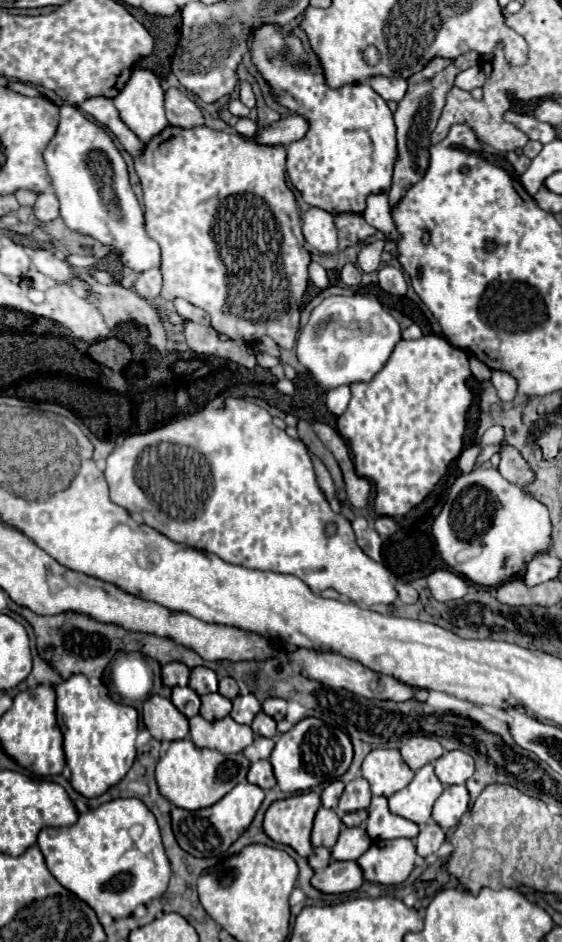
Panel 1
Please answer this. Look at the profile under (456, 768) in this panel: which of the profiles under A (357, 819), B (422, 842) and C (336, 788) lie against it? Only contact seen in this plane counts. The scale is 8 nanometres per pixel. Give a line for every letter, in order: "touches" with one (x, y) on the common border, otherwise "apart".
A: apart
B: apart
C: apart

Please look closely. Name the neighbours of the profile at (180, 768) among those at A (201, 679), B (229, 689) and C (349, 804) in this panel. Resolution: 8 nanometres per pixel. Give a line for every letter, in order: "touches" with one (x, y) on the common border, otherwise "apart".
A: apart
B: apart
C: apart

